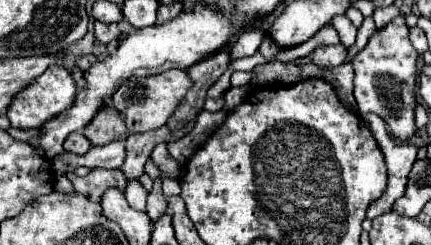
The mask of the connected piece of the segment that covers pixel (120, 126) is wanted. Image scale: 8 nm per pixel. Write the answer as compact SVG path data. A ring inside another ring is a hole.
M103 106L97 116L83 128L83 134L93 146L109 144L117 138L127 138L125 118L113 106Z

